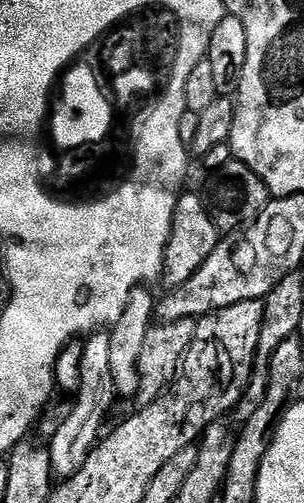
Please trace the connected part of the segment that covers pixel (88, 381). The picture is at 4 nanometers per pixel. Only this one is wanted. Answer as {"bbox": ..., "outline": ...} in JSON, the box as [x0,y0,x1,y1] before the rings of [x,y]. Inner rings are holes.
{"bbox":[48,330,116,478],"outline":[[[102,330],[97,334],[85,337],[83,343],[83,358],[80,359],[80,386],[77,395],[73,397],[74,409],[68,418],[56,430],[56,434],[48,441],[50,454],[50,467],[53,475],[65,478],[72,475],[76,469],[86,460],[88,454],[93,450],[95,444],[99,443],[98,431],[110,412],[116,397],[116,385],[112,378],[112,346],[110,345],[109,331]]]}

